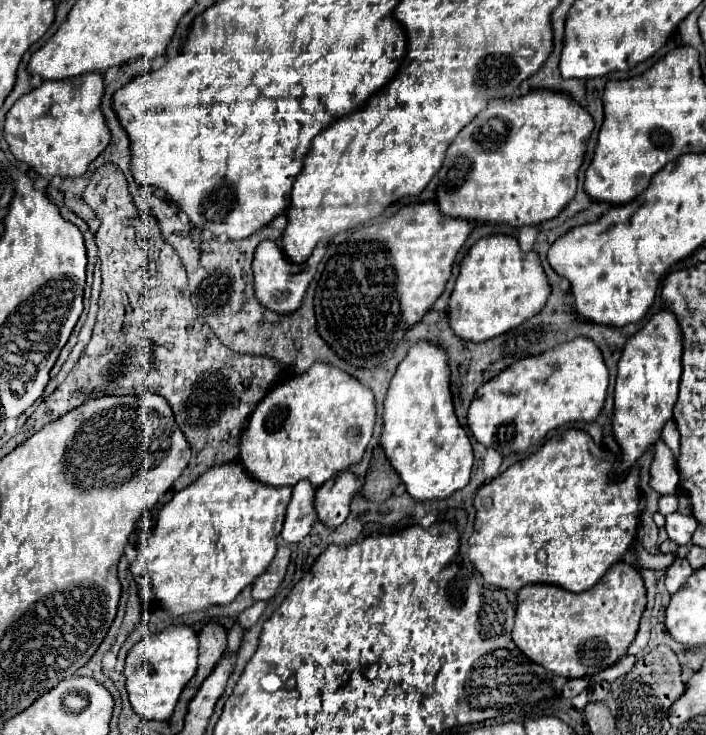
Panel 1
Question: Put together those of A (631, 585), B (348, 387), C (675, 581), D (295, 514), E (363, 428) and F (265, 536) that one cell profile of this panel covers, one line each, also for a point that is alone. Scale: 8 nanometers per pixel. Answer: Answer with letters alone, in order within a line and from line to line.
A
B E
C
D
F

